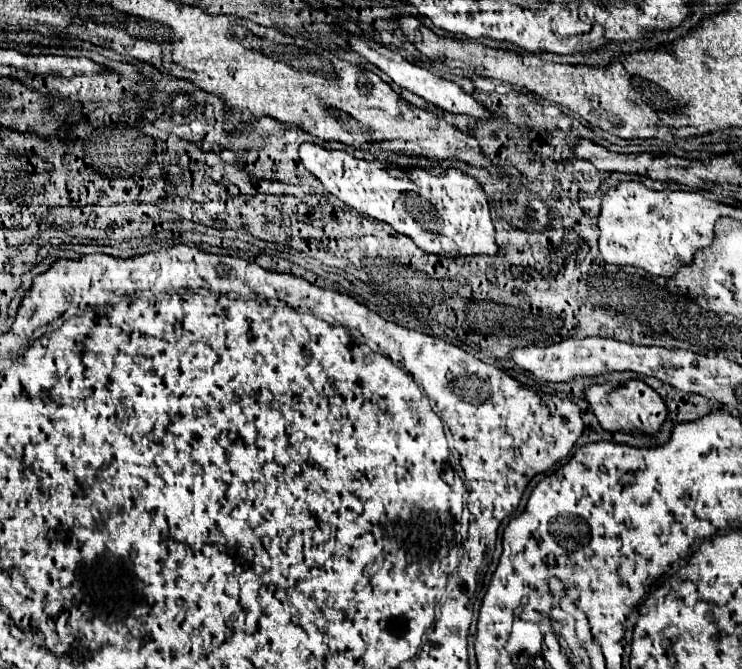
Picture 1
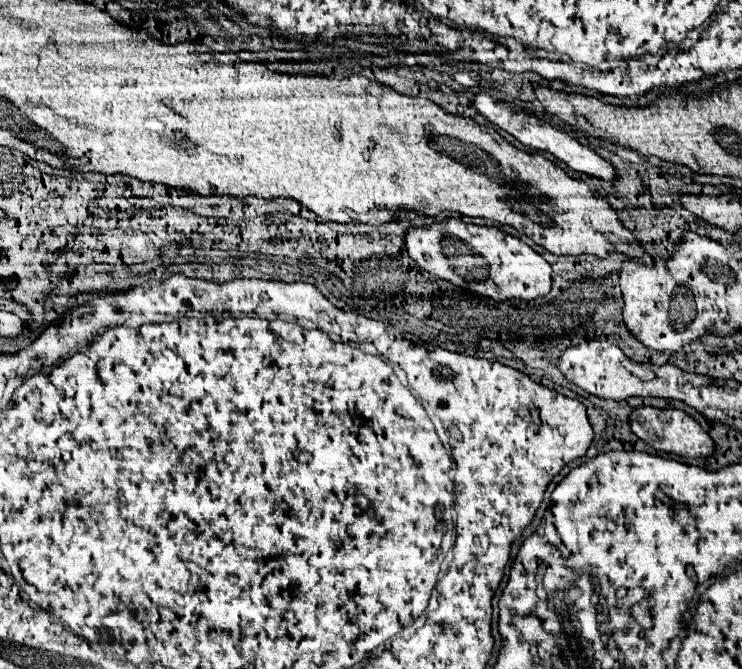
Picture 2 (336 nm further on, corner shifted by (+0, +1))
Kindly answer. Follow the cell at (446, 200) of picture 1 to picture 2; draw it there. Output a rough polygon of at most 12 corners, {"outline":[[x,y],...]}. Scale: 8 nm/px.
{"outline":[[410,228],[422,270],[494,300],[534,300],[550,264],[498,228]]}

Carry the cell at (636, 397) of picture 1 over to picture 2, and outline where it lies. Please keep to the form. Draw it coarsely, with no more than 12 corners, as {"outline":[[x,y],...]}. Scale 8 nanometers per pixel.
{"outline":[[640,406],[630,428],[652,448],[708,458],[716,448],[682,410]]}

